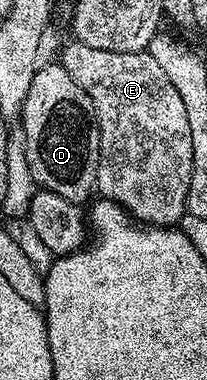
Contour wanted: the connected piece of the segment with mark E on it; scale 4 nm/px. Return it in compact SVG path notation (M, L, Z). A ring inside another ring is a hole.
M73 40L60 51L59 65L71 72L71 80L91 96L95 108L99 136L99 168L96 193L119 204L129 217L146 227L173 228L187 211L187 188L191 188L191 128L183 96L175 92L167 72L147 52L103 52L87 48L87 44Z

